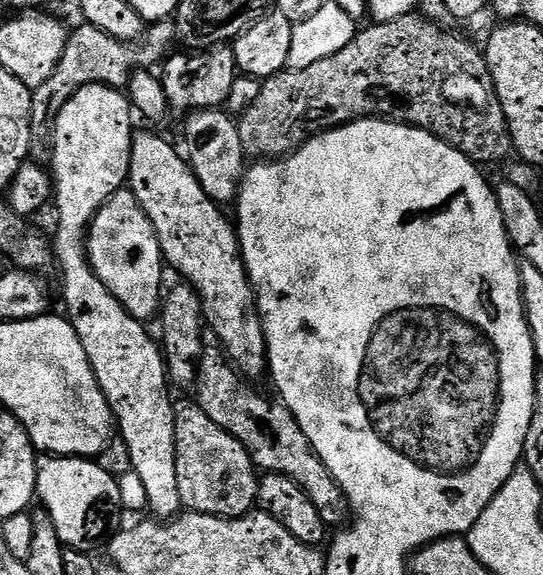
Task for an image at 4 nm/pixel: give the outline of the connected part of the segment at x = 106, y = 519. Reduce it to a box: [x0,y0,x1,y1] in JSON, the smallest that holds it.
[35,454,124,552]

